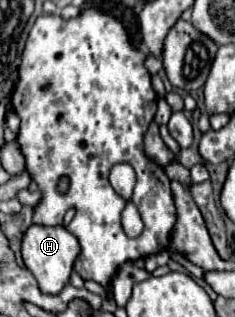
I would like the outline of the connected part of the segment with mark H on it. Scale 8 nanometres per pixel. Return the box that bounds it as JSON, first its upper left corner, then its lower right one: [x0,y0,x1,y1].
[21,224,79,294]

